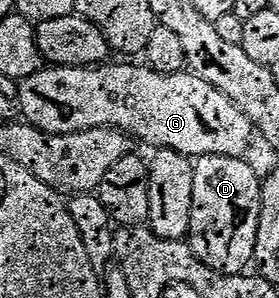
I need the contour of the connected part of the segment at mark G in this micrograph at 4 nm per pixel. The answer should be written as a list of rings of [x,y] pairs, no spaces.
[[[105,63],[103,65],[66,65],[63,67],[42,67],[34,75],[30,75],[22,82],[19,82],[20,99],[18,97],[18,109],[22,114],[23,120],[29,125],[33,125],[35,129],[41,129],[43,133],[81,133],[82,131],[90,131],[91,129],[120,129],[129,137],[137,142],[145,141],[146,144],[152,145],[153,150],[173,149],[180,152],[184,157],[195,159],[197,157],[209,157],[210,155],[222,155],[223,157],[243,157],[248,145],[252,142],[254,130],[250,119],[246,119],[246,115],[242,115],[242,111],[238,111],[238,107],[234,103],[230,103],[230,99],[226,99],[226,95],[222,95],[222,91],[218,91],[218,87],[210,87],[210,83],[206,83],[206,79],[198,79],[190,71],[175,73],[174,75],[162,75],[158,71],[148,68],[147,64],[140,65],[112,65],[113,63]]]

